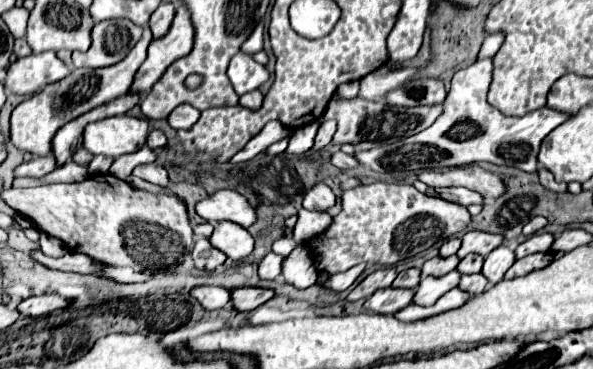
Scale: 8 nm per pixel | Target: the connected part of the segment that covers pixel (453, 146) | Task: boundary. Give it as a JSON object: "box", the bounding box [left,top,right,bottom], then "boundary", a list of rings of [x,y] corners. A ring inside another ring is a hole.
{"box":[355,58,569,172],"boundary":[[[489,58],[477,60],[471,66],[457,70],[451,80],[451,90],[443,104],[443,114],[429,128],[409,138],[403,138],[397,144],[387,144],[367,152],[357,152],[355,158],[363,166],[369,166],[375,172],[391,172],[397,168],[423,170],[423,168],[437,168],[437,166],[463,166],[473,162],[493,162],[503,166],[515,166],[525,172],[535,172],[537,154],[543,138],[561,122],[565,122],[569,114],[561,114],[559,110],[551,110],[547,106],[519,118],[501,114],[497,108],[493,108],[487,102],[491,70],[493,70],[493,64]],[[463,122],[475,124],[477,132],[467,124],[463,126]]]}

